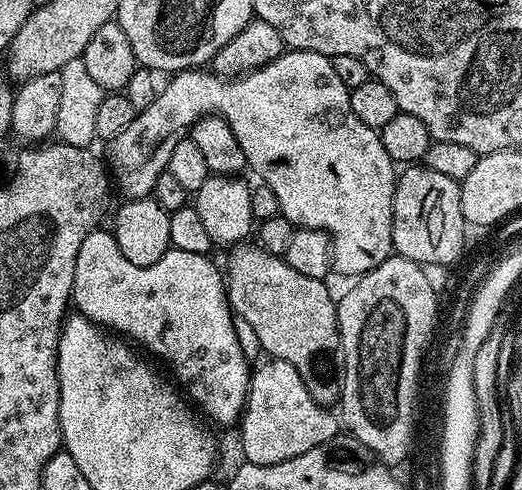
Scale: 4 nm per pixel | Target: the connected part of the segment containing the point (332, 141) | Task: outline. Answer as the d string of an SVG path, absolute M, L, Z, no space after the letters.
M289 50L284 54L280 54L274 62L268 62L266 66L261 66L257 70L253 70L250 74L238 78L222 78L219 74L214 74L205 68L194 68L191 70L183 70L172 75L173 78L169 83L162 85L158 89L157 95L153 103L147 109L140 111L135 120L131 120L130 126L123 132L119 132L119 136L115 136L112 142L108 143L109 158L107 157L107 166L111 171L112 181L119 189L125 193L126 199L130 198L148 198L152 195L155 188L155 180L159 180L159 176L166 173L171 160L171 152L175 149L175 144L179 144L179 140L183 140L192 131L199 119L206 117L212 112L216 117L222 118L223 121L231 128L231 132L235 132L235 140L239 144L239 148L243 148L243 156L245 157L248 169L254 170L258 174L260 181L271 188L271 192L275 192L275 196L279 199L280 215L291 222L294 227L315 228L321 230L324 234L328 234L331 239L331 266L334 271L337 270L341 274L353 274L352 276L360 276L366 274L367 271L373 270L379 264L383 264L394 253L393 249L393 193L397 187L397 174L395 173L395 164L391 160L391 156L387 156L387 148L383 148L380 133L371 128L367 128L367 124L363 124L363 120L359 120L359 116L355 116L355 112L351 112L351 100L349 99L349 87L343 84L343 80L339 80L339 75L333 67L333 59L323 56L314 50Z

